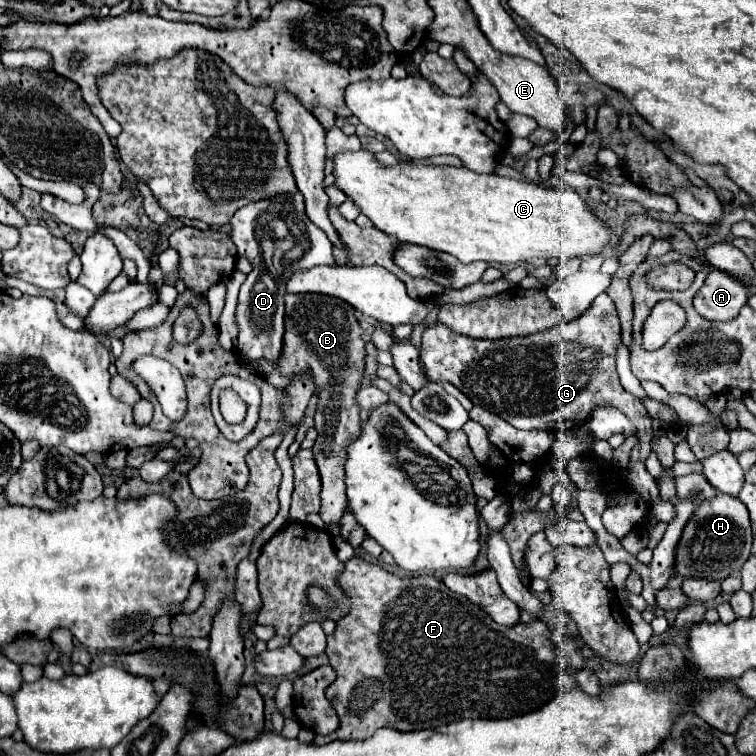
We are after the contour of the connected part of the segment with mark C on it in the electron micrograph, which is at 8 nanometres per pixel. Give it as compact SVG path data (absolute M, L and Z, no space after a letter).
M365 148L357 152L339 152L331 160L335 186L359 206L359 210L373 222L377 230L387 232L399 242L447 252L465 264L485 260L507 268L517 262L531 262L537 258L559 258L561 262L567 262L573 256L599 254L609 242L609 232L605 224L593 216L587 200L581 198L573 188L545 188L515 178L505 178L497 174L475 174L467 168L453 166L411 162L383 166L381 162L377 162L375 154Z

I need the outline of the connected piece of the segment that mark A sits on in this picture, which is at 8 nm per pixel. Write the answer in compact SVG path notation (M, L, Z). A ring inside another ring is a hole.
M713 268L697 292L693 306L707 320L731 320L747 304L749 294L751 288L747 284L739 284L735 276Z

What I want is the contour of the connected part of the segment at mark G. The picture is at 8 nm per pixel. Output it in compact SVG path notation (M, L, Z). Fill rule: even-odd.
M599 294L595 298L595 304L591 304L591 308L571 324L561 324L557 328L535 332L529 336L501 338L501 340L473 340L455 334L451 328L437 322L423 332L421 366L431 382L451 382L473 404L487 408L489 412L495 412L511 426L521 430L537 428L537 430L547 430L551 434L563 430L575 430L581 426L583 420L589 418L595 406L619 408L623 414L627 414L631 420L637 422L637 436L641 440L635 446L635 450L631 450L630 460L645 462L647 456L651 454L649 442L653 438L653 428L651 422L647 420L647 412L639 402L639 398L625 392L615 372L615 348L619 344L619 338L621 338L621 326L615 312L615 304L607 294Z

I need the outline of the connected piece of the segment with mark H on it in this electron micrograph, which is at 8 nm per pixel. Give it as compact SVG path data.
M717 494L713 500L705 500L691 522L687 522L683 536L677 546L675 570L681 576L725 580L727 576L739 574L745 560L751 556L751 526L747 506L729 494Z

